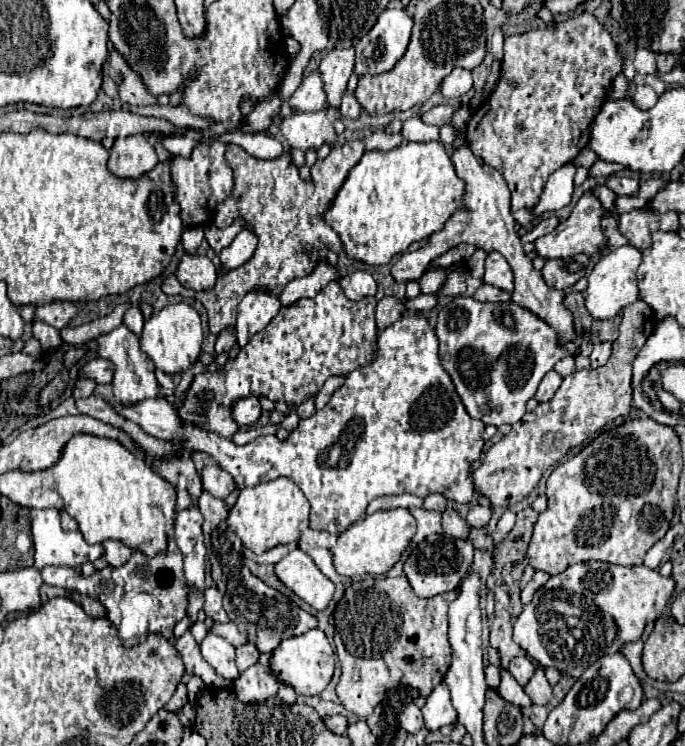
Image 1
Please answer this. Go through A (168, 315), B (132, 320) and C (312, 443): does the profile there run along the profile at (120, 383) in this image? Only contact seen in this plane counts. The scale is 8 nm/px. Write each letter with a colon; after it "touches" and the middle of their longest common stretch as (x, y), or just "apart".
A: touches (145, 353)
B: touches (130, 329)
C: touches (137, 402)

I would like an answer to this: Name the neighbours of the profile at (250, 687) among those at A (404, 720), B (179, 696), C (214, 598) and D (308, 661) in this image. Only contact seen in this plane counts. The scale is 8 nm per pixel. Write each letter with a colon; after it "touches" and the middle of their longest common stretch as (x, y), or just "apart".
A: apart
B: apart
C: apart
D: touches (273, 674)

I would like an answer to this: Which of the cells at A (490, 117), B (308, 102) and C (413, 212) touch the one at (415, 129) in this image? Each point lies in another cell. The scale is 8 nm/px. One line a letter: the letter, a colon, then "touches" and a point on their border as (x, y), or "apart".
A: apart
B: apart
C: touches (420, 141)

